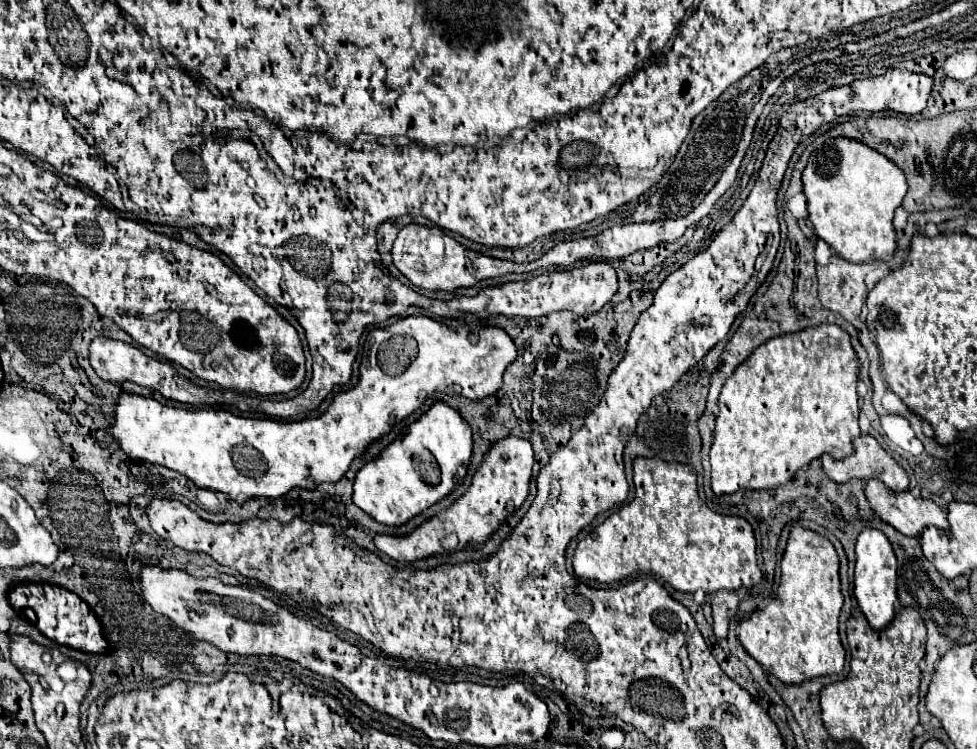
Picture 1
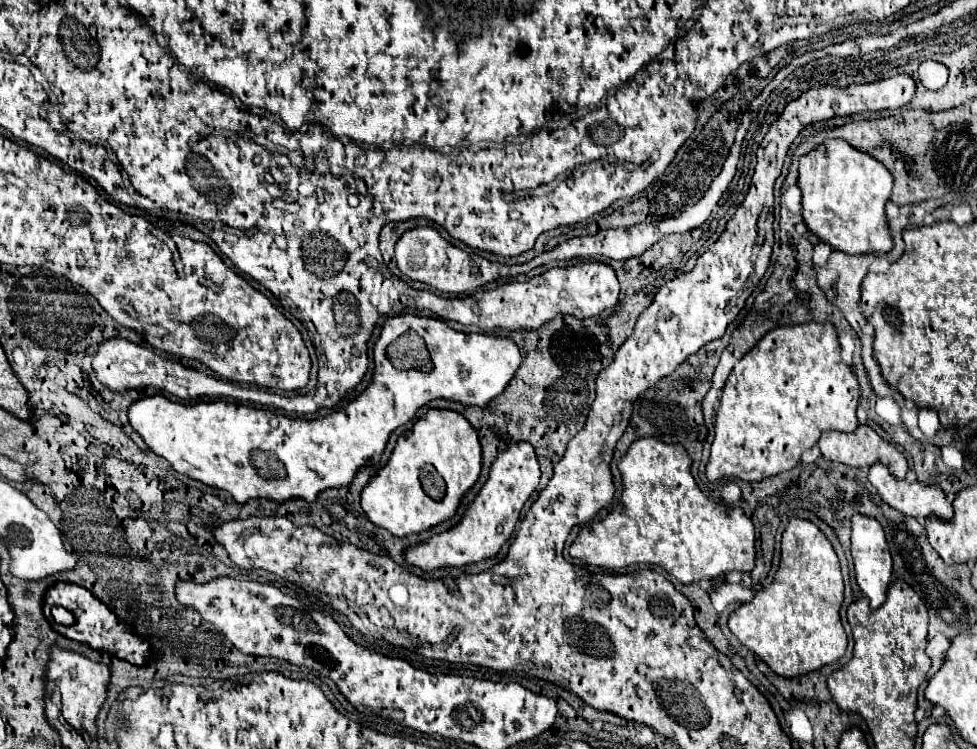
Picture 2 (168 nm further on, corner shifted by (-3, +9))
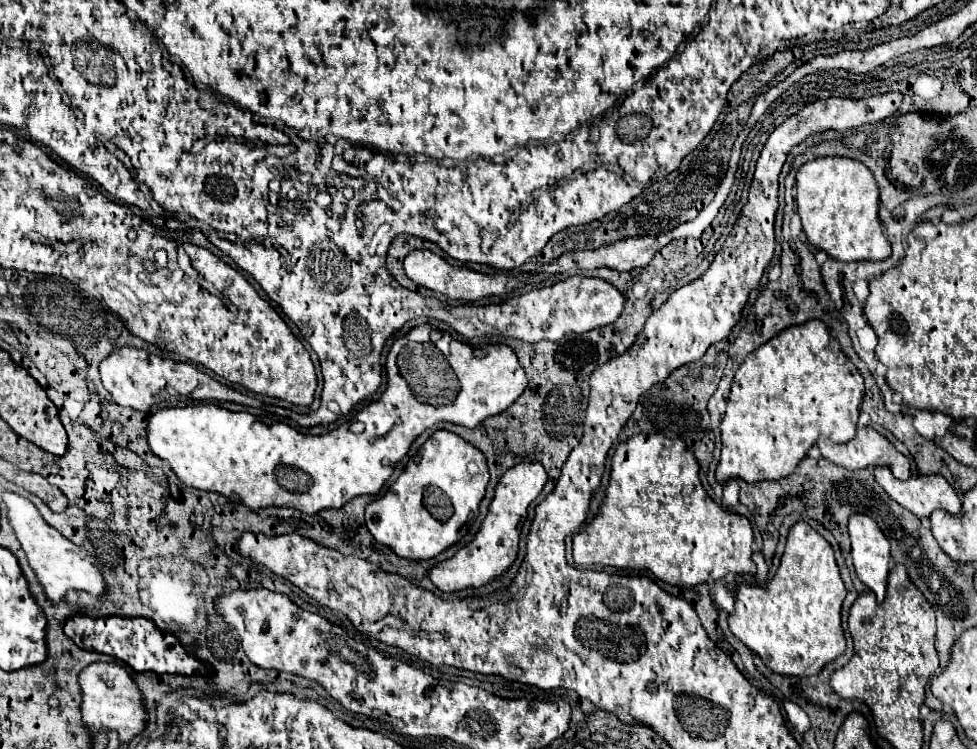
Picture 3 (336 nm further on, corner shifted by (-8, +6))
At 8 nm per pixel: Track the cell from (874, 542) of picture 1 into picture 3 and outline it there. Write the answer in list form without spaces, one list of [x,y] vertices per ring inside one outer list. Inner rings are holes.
[[[851,515],[847,529],[855,573],[877,595],[877,603],[881,603],[889,575],[889,541],[869,515]]]

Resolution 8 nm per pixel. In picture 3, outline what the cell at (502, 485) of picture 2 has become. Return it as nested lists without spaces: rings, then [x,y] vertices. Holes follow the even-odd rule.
[[[519,463],[513,469],[509,469],[499,485],[495,487],[495,497],[489,507],[489,515],[485,517],[479,533],[475,539],[461,547],[449,561],[437,563],[429,571],[429,579],[445,593],[463,591],[467,587],[481,587],[487,585],[493,579],[503,577],[503,573],[513,565],[519,551],[519,535],[523,529],[523,523],[527,519],[529,505],[541,495],[543,485],[547,481],[547,473],[541,463]]]

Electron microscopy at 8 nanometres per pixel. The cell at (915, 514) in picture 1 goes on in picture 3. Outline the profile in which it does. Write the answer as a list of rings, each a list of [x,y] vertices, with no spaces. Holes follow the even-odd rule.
[[[877,467],[873,475],[875,481],[891,495],[893,501],[909,509],[919,519],[929,517],[935,509],[945,509],[951,515],[955,515],[961,509],[959,495],[937,473],[911,475],[909,479],[899,481],[887,467]]]

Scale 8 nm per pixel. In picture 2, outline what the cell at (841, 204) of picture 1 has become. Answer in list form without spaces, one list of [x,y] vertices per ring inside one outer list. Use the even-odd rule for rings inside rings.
[[[824,140],[800,158],[798,172],[802,216],[812,234],[846,254],[882,254],[892,250],[894,242],[886,220],[886,202],[894,188],[894,176],[884,164],[852,148],[846,140]]]

